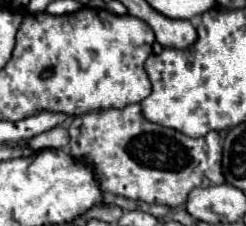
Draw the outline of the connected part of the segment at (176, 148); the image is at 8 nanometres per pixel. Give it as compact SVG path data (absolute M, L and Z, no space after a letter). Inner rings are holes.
M139 103L75 117L69 135L69 153L95 167L105 193L179 207L195 187L225 183L225 177L221 177L221 137L217 131L191 139L171 127L147 121Z

